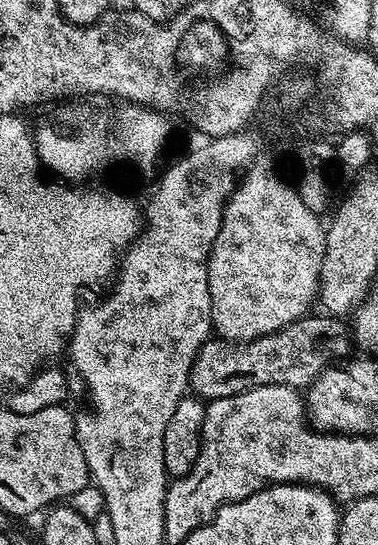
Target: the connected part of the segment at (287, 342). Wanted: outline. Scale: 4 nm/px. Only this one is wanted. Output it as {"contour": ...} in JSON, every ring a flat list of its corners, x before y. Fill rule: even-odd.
{"contour":[[331,315,315,316,305,316,285,329,279,329,276,333,270,333,264,337,259,337,255,341,246,343,208,339,199,348,199,354,195,357,195,362,191,364,190,392,204,402,209,402,225,399,229,395,237,395,241,391,252,389,258,385,290,385,296,391,302,390,310,385,324,369,328,368,332,363,338,362,335,361,338,357,345,356,350,349,353,349,353,341,349,336,348,326,339,322,342,320]]}

